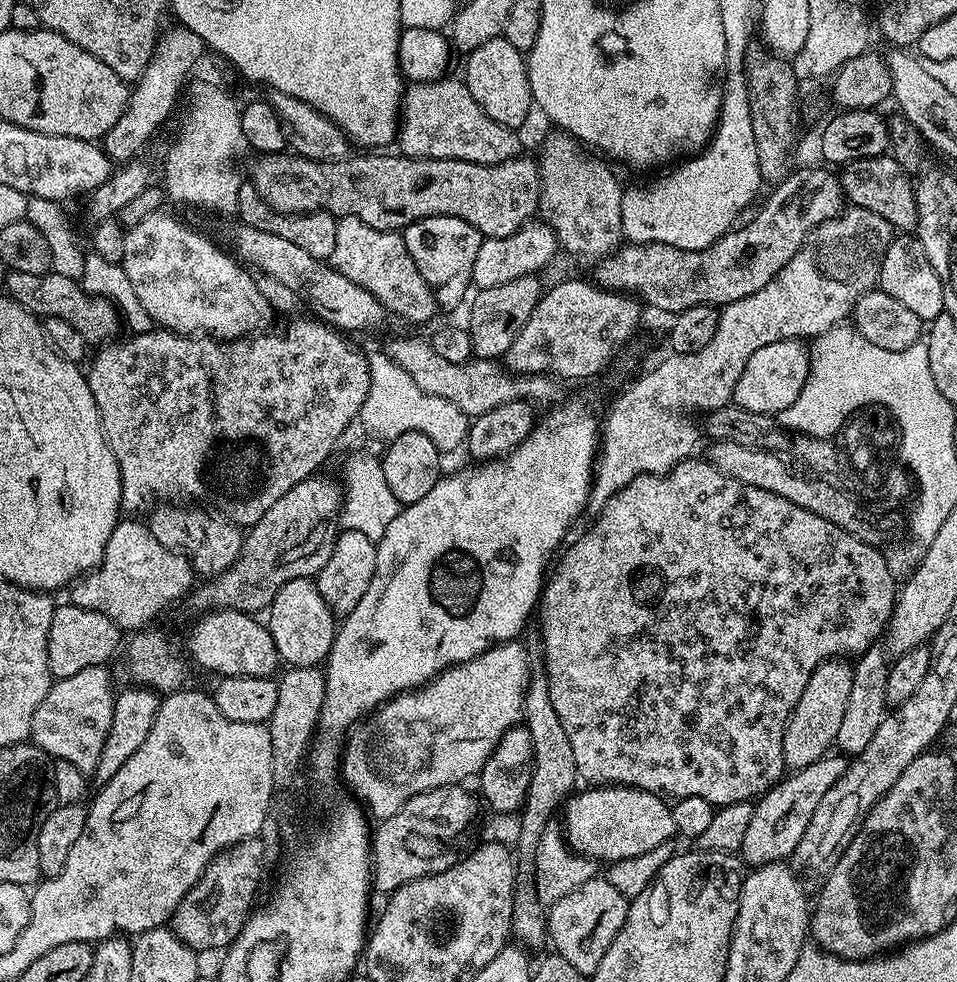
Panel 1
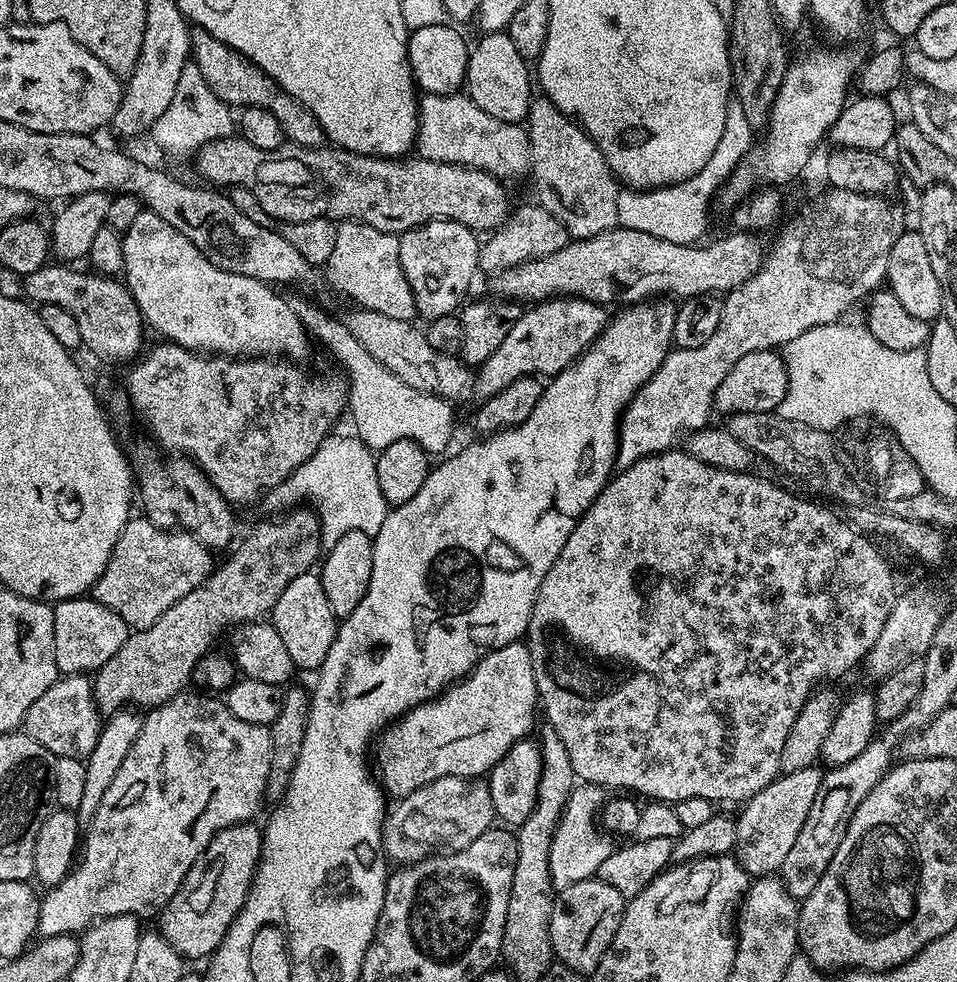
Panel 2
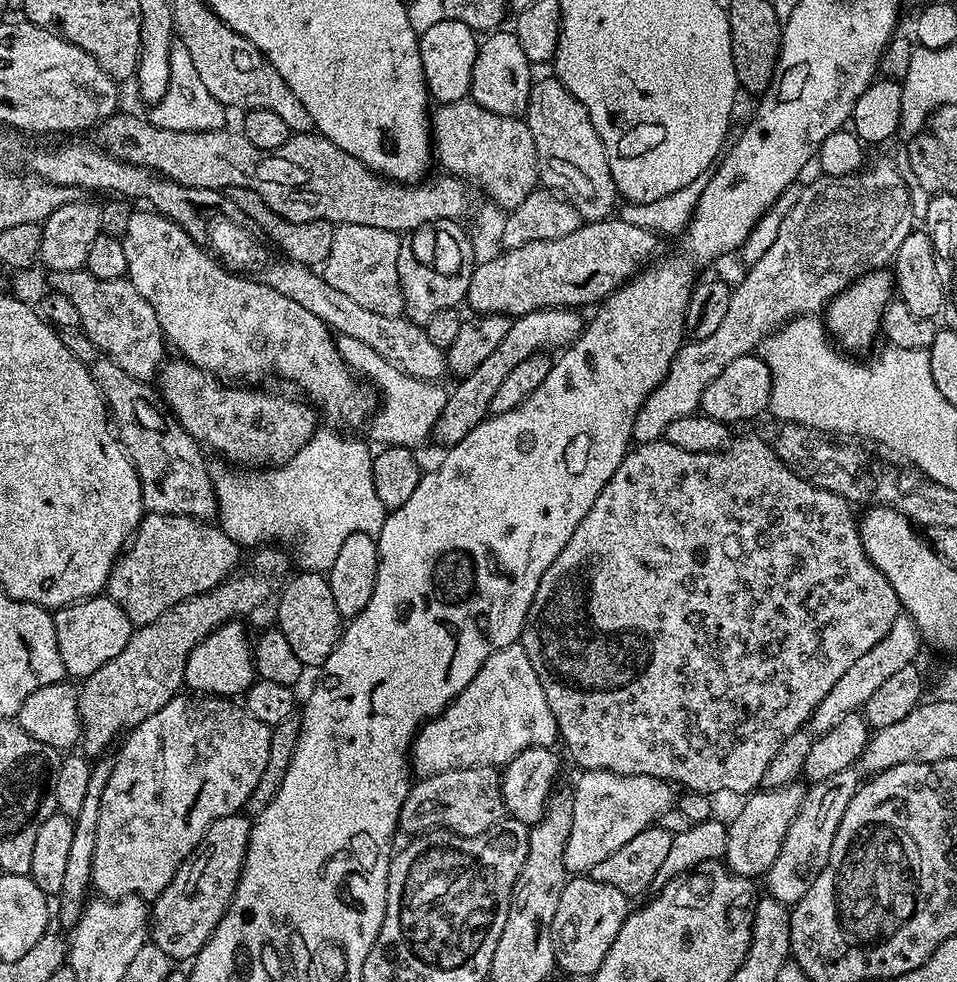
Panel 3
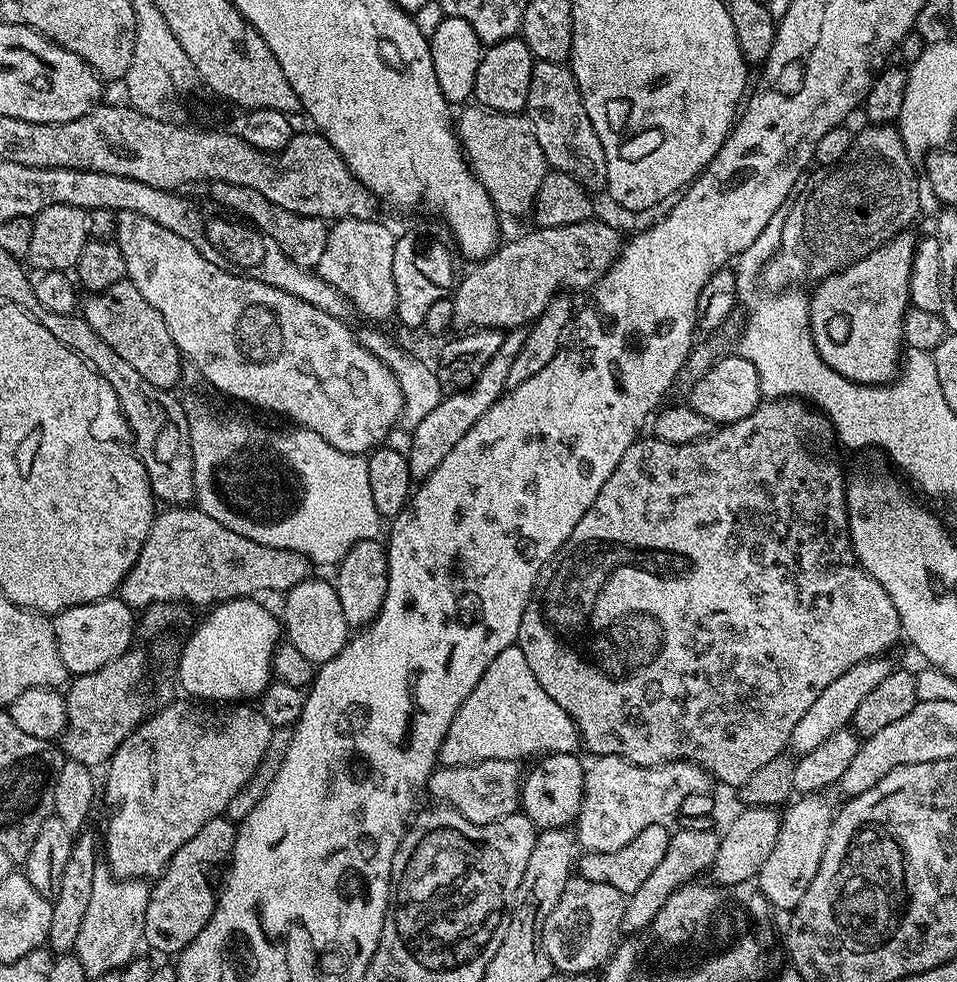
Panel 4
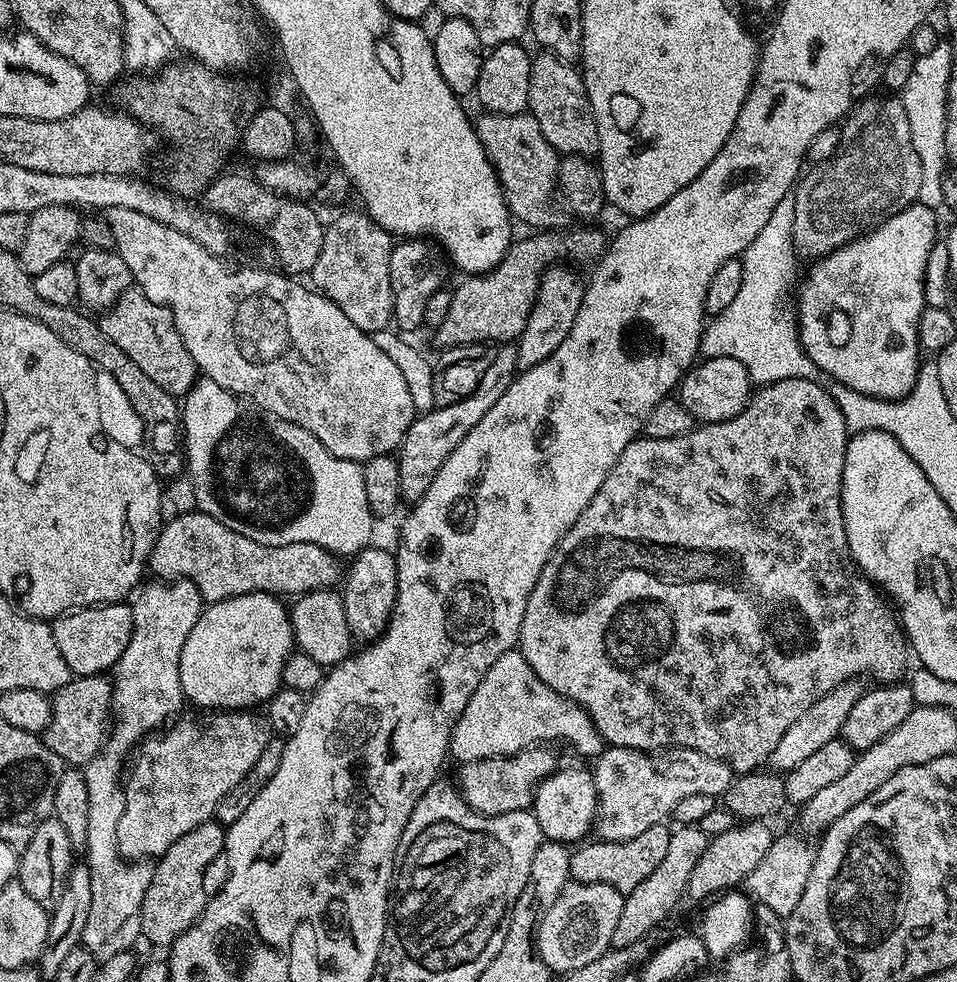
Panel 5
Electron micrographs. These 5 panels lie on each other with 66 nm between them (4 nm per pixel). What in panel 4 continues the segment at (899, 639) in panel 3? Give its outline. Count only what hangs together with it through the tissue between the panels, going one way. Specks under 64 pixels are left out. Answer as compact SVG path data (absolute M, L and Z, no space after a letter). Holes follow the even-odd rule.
M883 655L863 660L858 662L858 666L850 666L846 674L830 682L830 686L826 686L826 690L822 690L822 694L818 694L818 699L810 705L810 710L806 710L806 714L798 718L798 726L794 726L792 731L791 751L799 754L815 750L825 738L830 738L830 734L834 734L834 730L849 727L854 710L858 710L859 704L894 671L894 664L888 659L887 655Z

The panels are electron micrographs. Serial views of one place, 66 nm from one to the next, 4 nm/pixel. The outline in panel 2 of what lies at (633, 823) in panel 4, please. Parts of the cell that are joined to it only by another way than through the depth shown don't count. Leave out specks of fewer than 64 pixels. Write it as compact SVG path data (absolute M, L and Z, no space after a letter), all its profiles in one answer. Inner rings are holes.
M583 782L577 783L575 790L570 794L550 846L553 889L569 888L574 882L593 879L598 866L602 866L602 862L610 858L614 847L613 837L605 834L598 823L598 813L606 803L604 794L605 789L600 785Z

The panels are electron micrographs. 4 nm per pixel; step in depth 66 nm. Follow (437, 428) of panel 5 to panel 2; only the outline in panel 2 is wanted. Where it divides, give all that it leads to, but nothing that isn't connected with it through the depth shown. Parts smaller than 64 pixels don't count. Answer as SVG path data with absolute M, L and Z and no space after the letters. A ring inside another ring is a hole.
M577 296L541 300L529 308L532 308L529 312L528 309L521 311L518 322L514 322L498 350L475 369L474 392L480 395L481 401L489 400L523 376L551 378L566 370L599 338L610 319L609 313L604 313L607 312L605 305L579 300Z

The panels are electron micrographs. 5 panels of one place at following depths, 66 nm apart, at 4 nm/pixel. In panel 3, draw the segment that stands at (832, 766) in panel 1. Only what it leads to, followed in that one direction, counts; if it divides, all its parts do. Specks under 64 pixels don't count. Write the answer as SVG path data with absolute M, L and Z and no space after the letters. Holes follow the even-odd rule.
M800 782L782 785L780 788L757 790L736 812L736 817L728 824L728 855L726 863L735 876L749 878L763 877L774 866L782 842L786 842L786 830L798 814L804 801L805 785Z

